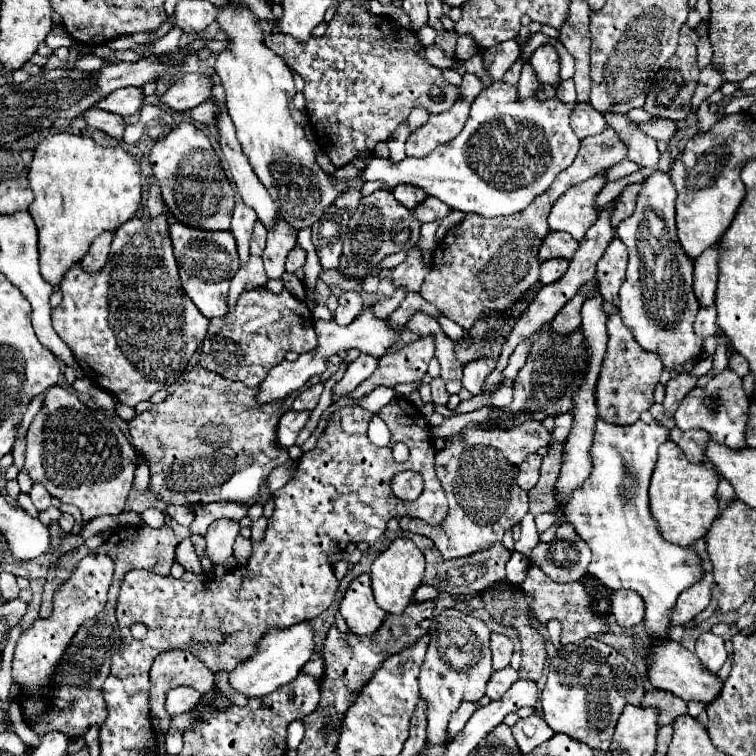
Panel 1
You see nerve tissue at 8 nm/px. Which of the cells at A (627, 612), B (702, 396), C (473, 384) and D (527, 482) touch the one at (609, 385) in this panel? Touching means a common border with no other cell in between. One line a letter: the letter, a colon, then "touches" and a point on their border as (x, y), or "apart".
A: apart
B: apart
C: apart
D: apart

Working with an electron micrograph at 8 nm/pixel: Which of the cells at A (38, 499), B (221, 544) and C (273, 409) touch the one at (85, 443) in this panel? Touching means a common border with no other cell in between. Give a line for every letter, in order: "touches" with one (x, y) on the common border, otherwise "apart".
A: touches (44, 487)
B: apart
C: touches (133, 446)

